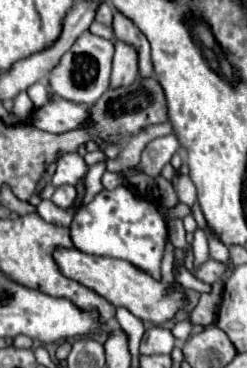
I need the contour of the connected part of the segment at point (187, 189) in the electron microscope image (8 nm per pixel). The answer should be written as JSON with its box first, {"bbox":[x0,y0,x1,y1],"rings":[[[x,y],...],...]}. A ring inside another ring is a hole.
{"bbox":[178,177,196,203],"rings":[[[180,177],[178,181],[178,199],[182,203],[196,203],[196,187],[190,177]]]}

